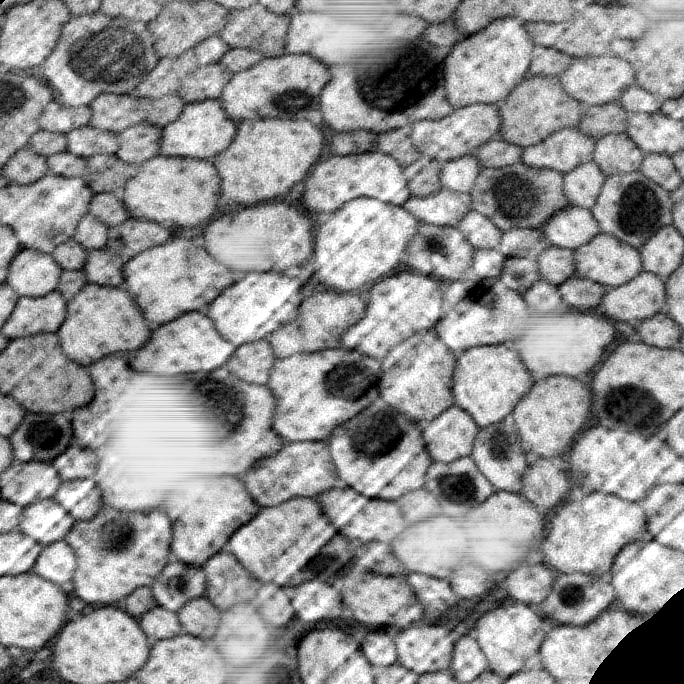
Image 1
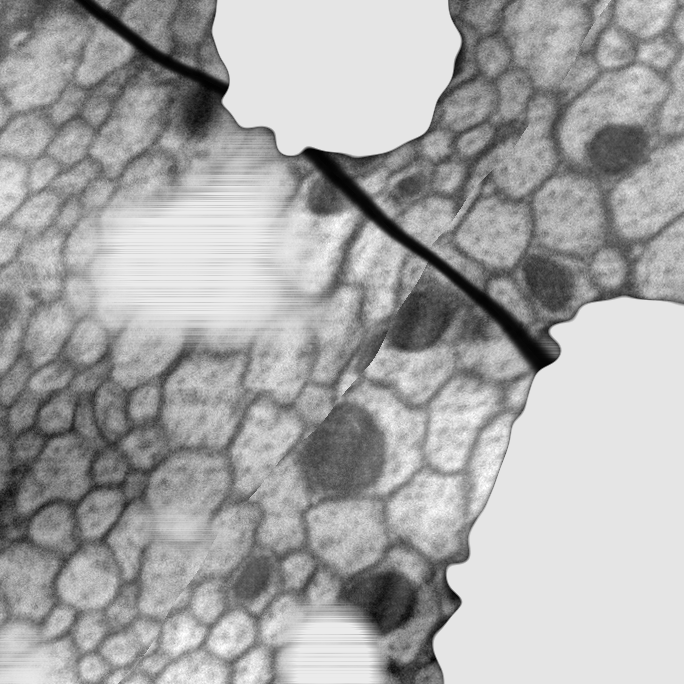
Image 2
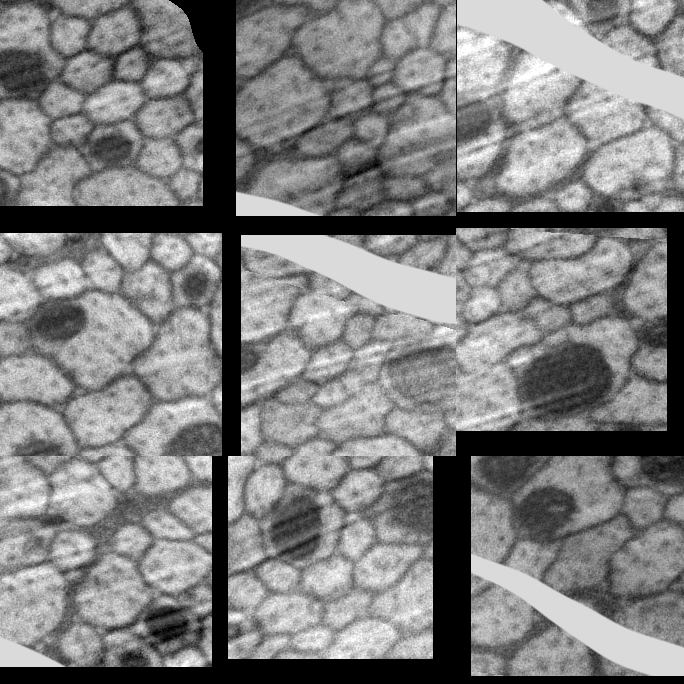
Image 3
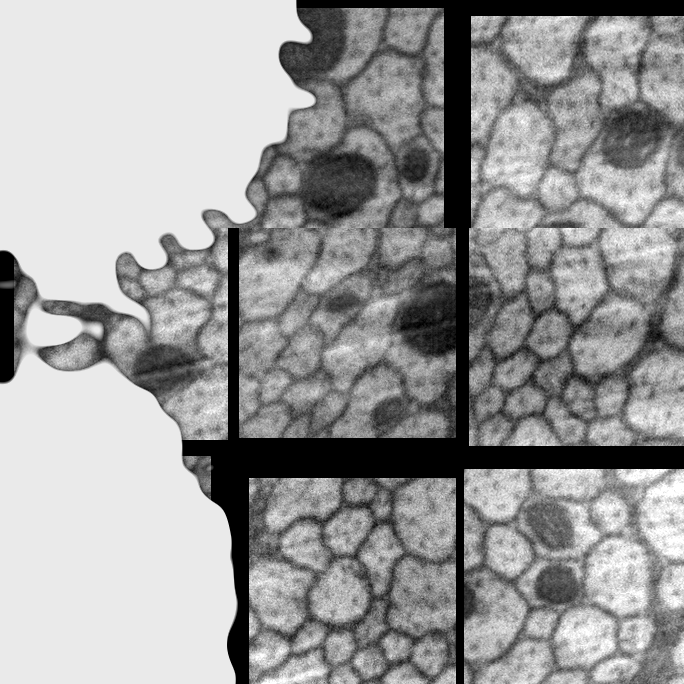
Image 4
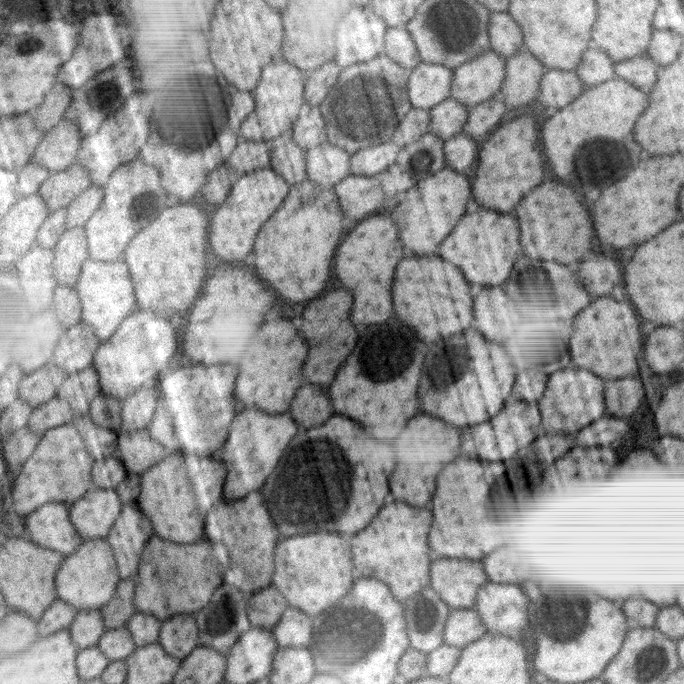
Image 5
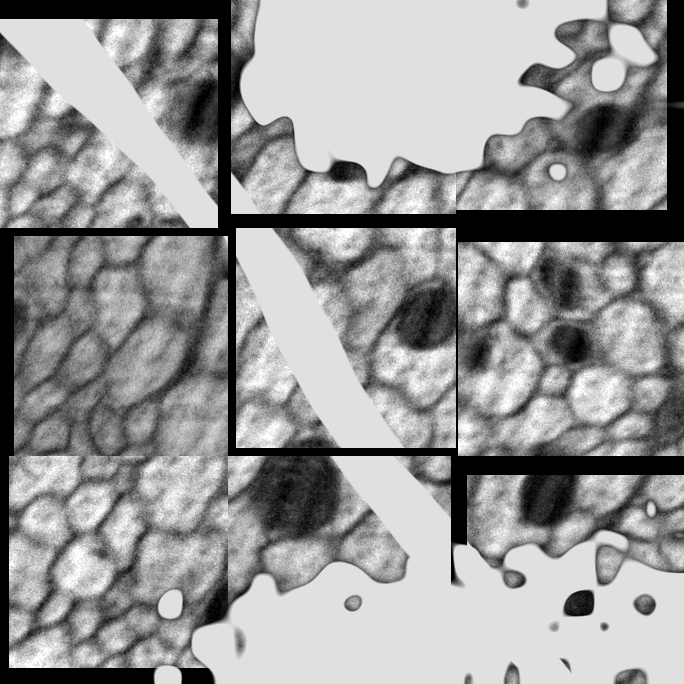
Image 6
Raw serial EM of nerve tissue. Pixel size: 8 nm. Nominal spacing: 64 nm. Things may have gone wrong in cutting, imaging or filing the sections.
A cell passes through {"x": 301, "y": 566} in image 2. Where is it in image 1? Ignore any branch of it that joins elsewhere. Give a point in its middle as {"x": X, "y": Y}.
{"x": 75, "y": 462}

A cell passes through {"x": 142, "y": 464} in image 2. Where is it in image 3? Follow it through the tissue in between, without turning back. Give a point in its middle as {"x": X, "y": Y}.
{"x": 353, "y": 98}

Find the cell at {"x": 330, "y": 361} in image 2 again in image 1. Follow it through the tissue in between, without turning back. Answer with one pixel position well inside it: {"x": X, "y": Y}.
{"x": 322, "y": 320}

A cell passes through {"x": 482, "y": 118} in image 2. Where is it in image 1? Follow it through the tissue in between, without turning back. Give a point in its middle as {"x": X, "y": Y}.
{"x": 606, "y": 260}

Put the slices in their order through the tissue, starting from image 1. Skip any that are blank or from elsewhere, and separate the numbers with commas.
1, 3, 5, 4, 6, 2

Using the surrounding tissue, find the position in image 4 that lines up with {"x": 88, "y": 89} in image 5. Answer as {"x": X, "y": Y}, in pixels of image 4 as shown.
{"x": 326, "y": 298}

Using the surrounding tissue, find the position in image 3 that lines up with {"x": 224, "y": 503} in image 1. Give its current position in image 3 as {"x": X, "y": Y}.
{"x": 171, "y": 374}

